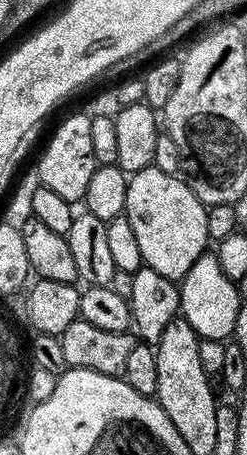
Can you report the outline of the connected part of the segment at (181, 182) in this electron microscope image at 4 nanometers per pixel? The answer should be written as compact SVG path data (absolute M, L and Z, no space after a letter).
M157 166L143 168L138 174L132 175L127 184L127 204L124 216L131 220L131 228L135 231L135 241L139 243L139 252L143 252L145 265L155 268L159 276L167 276L180 280L187 276L191 264L206 253L211 239L207 232L207 207L195 196L192 186L184 177L163 172Z

